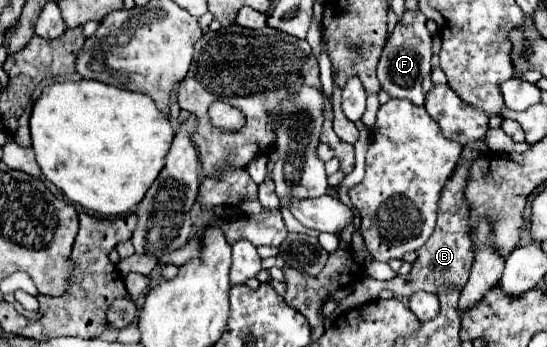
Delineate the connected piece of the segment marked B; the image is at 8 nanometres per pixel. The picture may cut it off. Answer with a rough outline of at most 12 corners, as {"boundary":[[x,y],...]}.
{"boundary":[[464,145],[442,189],[438,225],[406,277],[358,281],[338,301],[348,311],[376,299],[462,289],[472,267],[470,165],[488,151]]}

